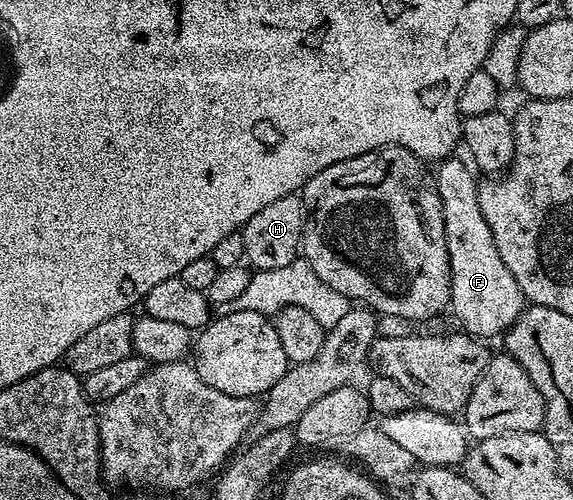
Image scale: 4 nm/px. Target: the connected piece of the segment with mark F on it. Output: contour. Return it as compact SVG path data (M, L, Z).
M459 156L445 158L434 171L445 216L445 244L449 248L449 310L463 325L460 327L472 336L502 336L523 315L525 299L521 288L517 288L517 280L513 280L513 272L505 268L505 260L501 260L497 244L493 244L493 232L489 232L489 224L485 224L485 216L481 216L476 175L464 162Z

